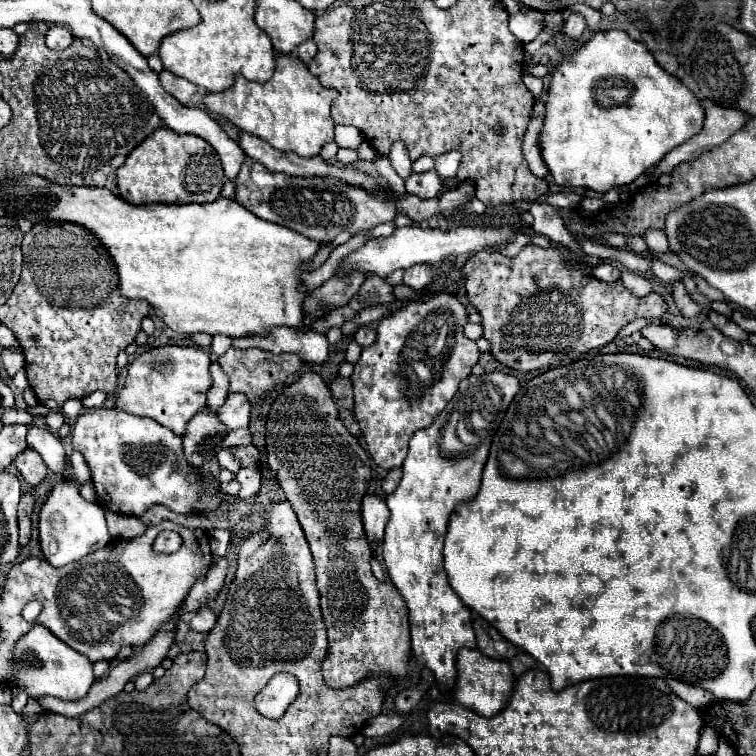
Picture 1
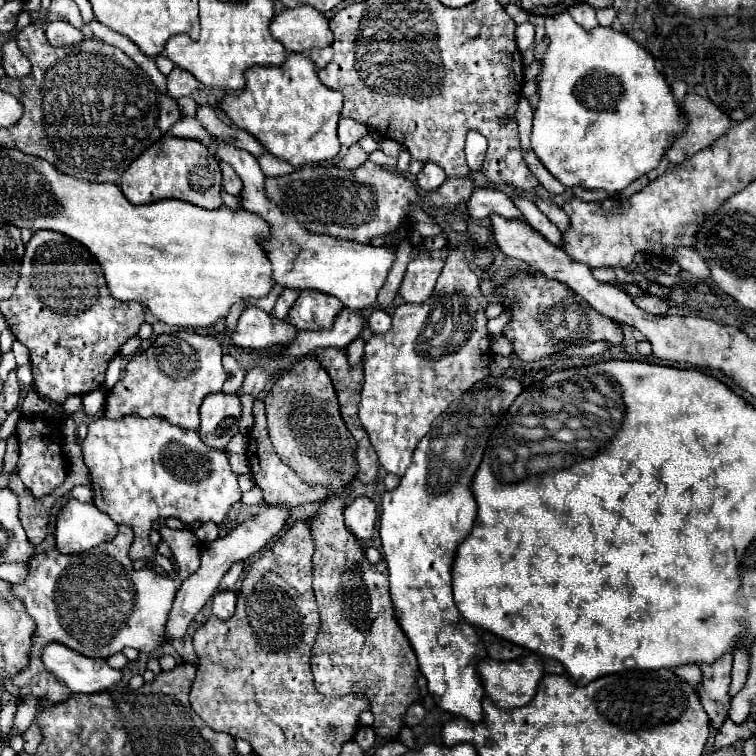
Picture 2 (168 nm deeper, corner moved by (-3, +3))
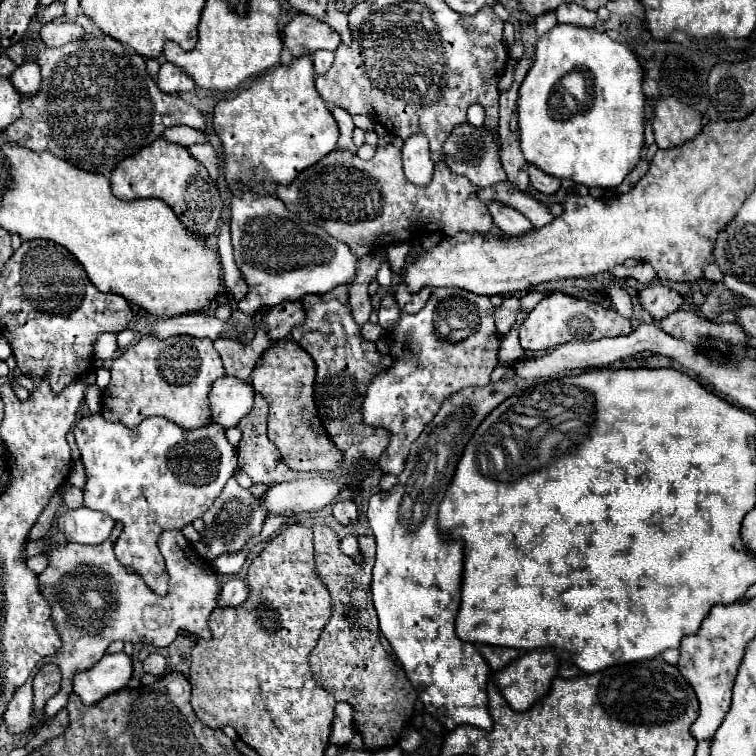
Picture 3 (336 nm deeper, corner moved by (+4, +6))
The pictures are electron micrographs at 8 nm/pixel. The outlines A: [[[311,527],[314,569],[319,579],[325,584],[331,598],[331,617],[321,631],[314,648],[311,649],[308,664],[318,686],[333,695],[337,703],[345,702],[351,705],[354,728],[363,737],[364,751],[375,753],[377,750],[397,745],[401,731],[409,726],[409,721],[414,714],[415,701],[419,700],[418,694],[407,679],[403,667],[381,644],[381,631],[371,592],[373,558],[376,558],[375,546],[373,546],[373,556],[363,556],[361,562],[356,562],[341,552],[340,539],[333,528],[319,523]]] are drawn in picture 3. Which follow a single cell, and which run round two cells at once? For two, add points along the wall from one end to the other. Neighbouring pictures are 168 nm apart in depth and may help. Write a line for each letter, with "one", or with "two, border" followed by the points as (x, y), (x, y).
A: one

